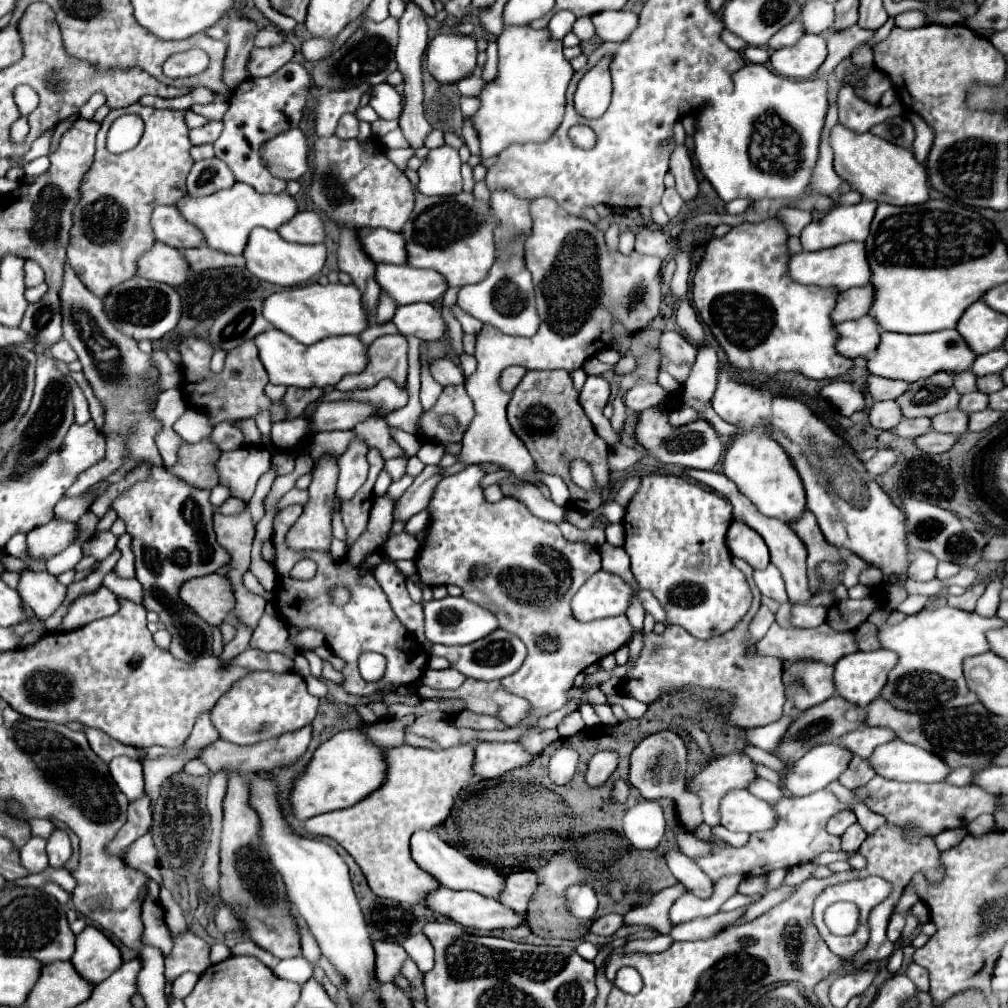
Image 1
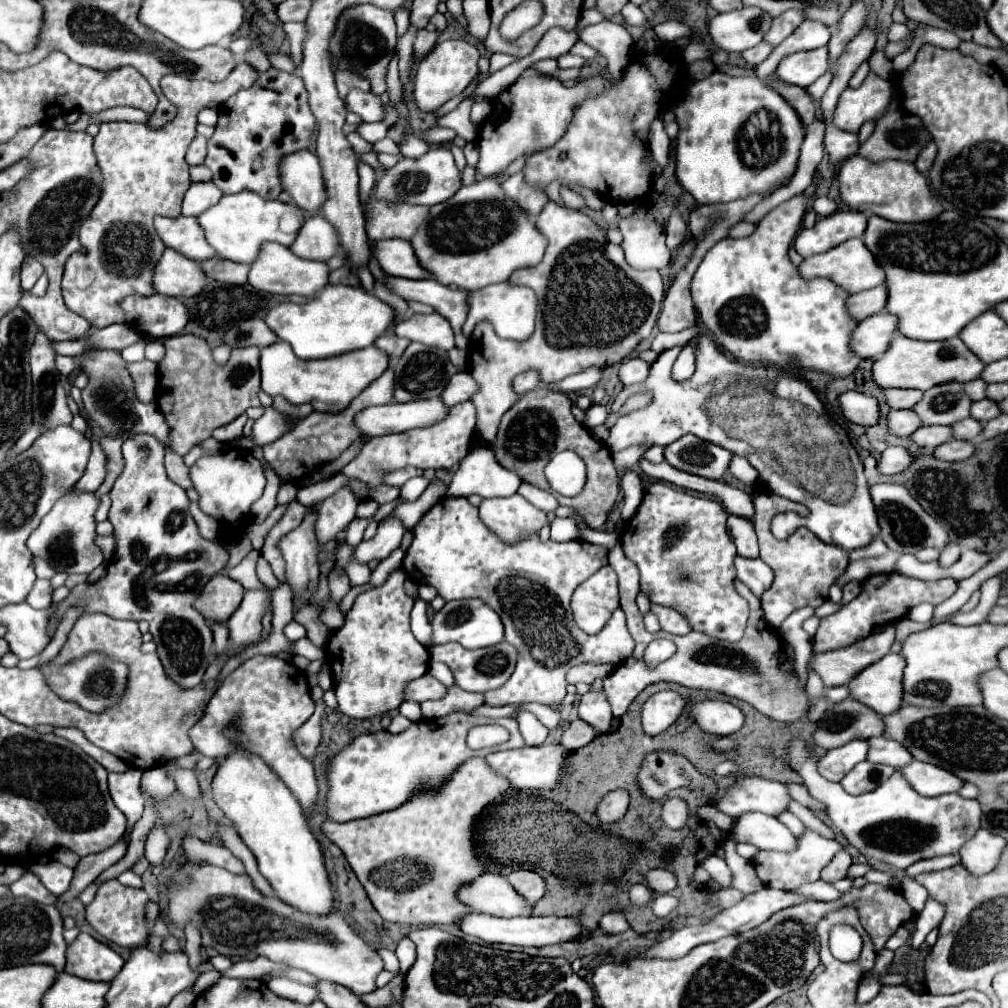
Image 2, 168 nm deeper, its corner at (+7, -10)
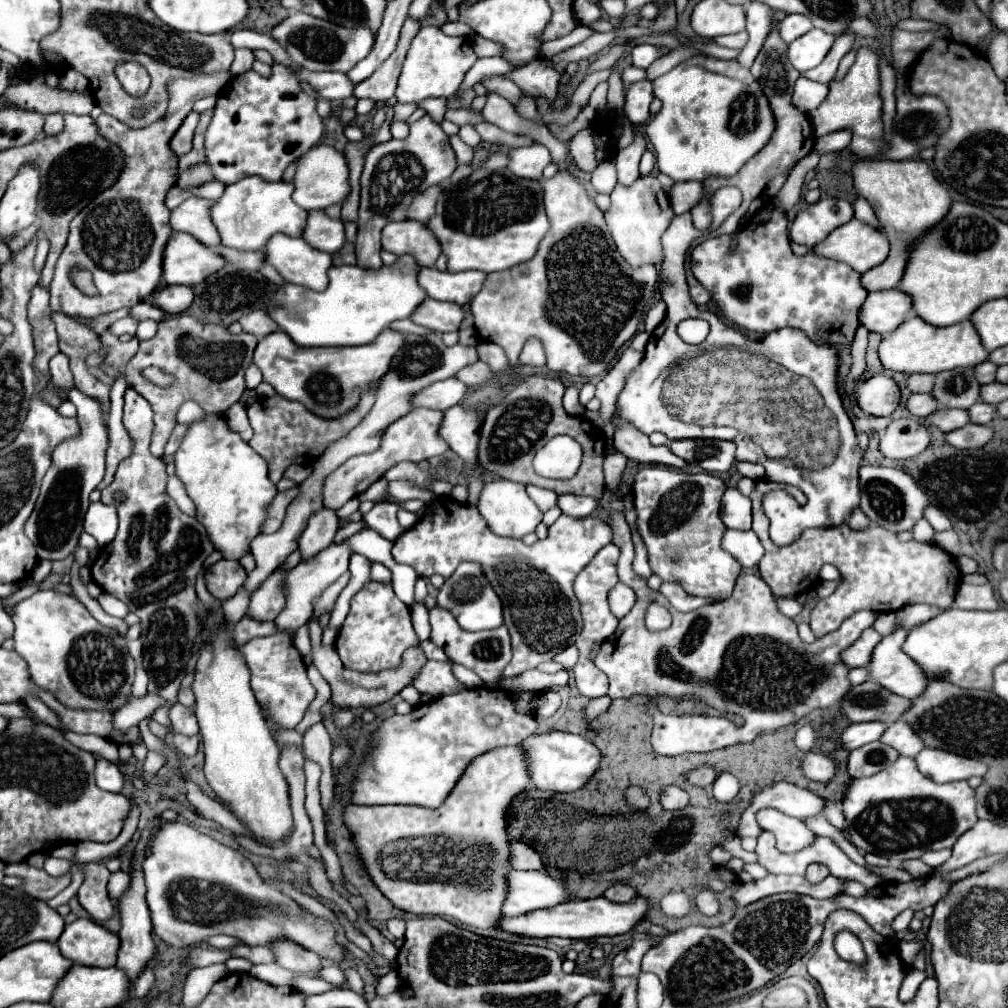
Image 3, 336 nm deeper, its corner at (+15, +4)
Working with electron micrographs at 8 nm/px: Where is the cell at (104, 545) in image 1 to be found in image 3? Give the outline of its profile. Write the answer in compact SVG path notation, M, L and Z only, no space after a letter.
M69 390L67 398L77 406L77 422L81 434L65 444L59 444L53 452L53 464L43 478L41 494L37 498L35 510L25 522L25 534L35 544L37 556L69 556L79 544L83 532L83 516L89 508L89 494L97 488L105 474L105 448L107 448L107 428L103 426L103 412L97 400L81 394L79 390Z

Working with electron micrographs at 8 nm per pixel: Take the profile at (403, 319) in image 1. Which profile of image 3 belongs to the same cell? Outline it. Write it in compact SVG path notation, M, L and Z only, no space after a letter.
M425 298L411 314L411 320L419 326L425 326L433 332L455 332L463 320L463 312L459 304L439 302L433 298Z

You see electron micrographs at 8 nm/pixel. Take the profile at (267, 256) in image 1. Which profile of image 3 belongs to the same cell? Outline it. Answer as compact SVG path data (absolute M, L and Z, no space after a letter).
M273 234L265 246L265 262L271 264L285 282L299 284L315 292L327 288L331 254L311 248L303 238Z

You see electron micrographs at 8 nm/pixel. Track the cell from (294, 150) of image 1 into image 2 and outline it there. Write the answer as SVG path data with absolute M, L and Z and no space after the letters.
M303 150L285 156L281 162L281 182L283 190L287 190L293 202L307 214L315 214L325 204L327 190L317 154Z

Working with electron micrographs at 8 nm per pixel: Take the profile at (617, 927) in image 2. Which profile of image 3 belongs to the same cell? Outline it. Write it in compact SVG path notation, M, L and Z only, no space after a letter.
M615 884L615 886L611 886L609 890L605 890L603 896L605 896L609 902L615 902L615 904L627 904L627 902L633 900L635 890L629 888L629 886L625 886L625 884Z

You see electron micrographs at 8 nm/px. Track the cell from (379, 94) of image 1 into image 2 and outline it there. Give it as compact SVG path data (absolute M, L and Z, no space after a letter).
M349 90L349 94L345 96L345 106L349 112L359 114L365 122L379 122L385 114L385 108L381 106L379 98L363 90Z

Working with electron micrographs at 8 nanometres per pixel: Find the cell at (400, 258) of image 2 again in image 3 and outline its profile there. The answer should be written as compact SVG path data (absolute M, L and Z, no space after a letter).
M415 220L389 222L381 232L381 244L395 256L413 256L419 266L435 266L441 254L441 246L433 240L433 234L425 224Z

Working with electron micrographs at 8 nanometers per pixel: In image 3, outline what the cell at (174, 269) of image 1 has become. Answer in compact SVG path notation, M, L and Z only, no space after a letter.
M171 232L163 252L165 284L197 284L225 266L225 260L185 232Z

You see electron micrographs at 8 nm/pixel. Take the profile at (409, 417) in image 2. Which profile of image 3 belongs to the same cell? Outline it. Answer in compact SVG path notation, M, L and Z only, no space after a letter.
M457 378L441 380L441 382L431 384L429 388L423 388L415 396L411 396L411 406L413 408L447 410L447 408L455 406L463 398L465 390L467 390L467 386L461 384Z

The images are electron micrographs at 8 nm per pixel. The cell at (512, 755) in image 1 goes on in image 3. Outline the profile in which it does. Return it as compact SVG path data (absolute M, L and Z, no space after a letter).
M551 730L545 734L529 736L521 742L521 748L525 752L531 784L539 790L551 790L551 792L575 792L583 788L597 770L601 758L597 748L587 738L563 730Z

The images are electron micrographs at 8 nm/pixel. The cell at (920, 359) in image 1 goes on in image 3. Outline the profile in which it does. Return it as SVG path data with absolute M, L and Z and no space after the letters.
M913 316L907 318L905 324L901 324L897 330L893 330L889 336L885 336L879 344L879 360L883 368L893 372L943 372L957 366L977 366L985 362L989 352L981 346L981 340L969 320L953 324L949 328L935 328L925 324L921 318Z

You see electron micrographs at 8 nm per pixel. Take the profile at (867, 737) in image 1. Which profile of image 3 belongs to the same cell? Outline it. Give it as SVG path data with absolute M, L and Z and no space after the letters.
M901 720L889 724L879 742L895 748L901 756L915 756L917 752L921 752L921 748L925 748L921 740L917 740L917 734L909 728L909 724L901 724Z

